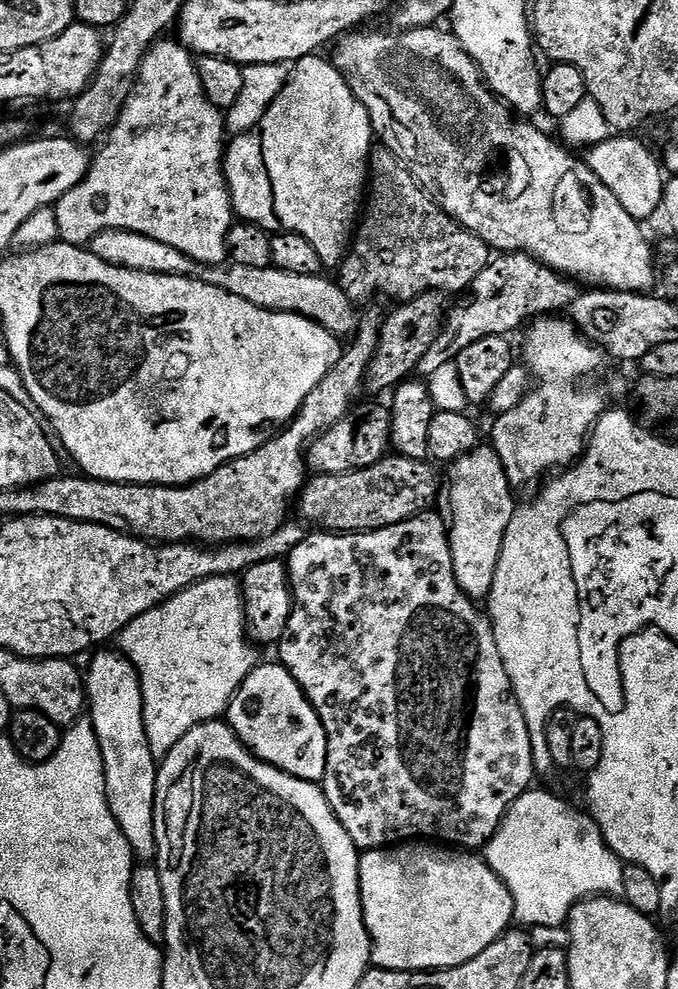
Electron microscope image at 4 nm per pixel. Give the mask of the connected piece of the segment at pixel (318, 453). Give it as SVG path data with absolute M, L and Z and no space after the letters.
M384 403L355 405L348 415L318 436L305 451L307 469L315 475L346 474L366 469L385 458L391 447L391 409Z

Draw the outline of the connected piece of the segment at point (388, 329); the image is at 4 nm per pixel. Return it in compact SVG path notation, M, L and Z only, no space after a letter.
M428 291L413 300L399 305L390 316L383 321L381 335L376 347L376 354L368 369L366 386L374 392L389 391L409 379L418 368L424 354L432 346L446 312L445 295L436 291Z

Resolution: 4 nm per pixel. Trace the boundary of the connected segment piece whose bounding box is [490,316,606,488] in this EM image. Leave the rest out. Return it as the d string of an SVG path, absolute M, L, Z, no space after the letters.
M539 317L529 325L524 362L536 379L534 387L518 407L499 415L492 428L491 445L514 488L554 468L552 471L574 464L583 455L585 440L606 410L600 393L590 390L584 394L580 389L580 384L599 370L603 353L584 339L569 319L560 318Z

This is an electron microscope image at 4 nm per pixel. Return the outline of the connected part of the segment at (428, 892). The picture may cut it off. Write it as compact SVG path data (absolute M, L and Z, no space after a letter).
M401 842L387 848L374 848L365 851L360 857L360 901L364 911L364 921L368 927L368 936L372 940L372 964L377 968L389 968L392 972L427 972L442 968L453 968L459 964L470 962L486 946L490 946L506 931L514 920L512 895L510 890L500 881L500 875L487 862L468 850L453 850L448 846L441 846L436 842Z

